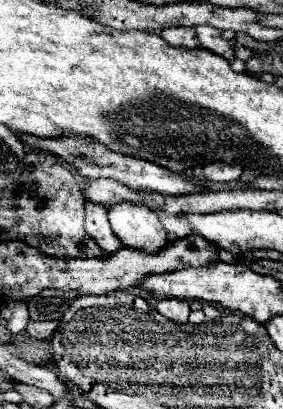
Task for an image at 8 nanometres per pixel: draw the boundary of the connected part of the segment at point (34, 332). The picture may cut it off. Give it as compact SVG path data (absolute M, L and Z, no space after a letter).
M30 320L26 326L26 332L38 340L48 340L54 330L56 330L56 322L32 322Z

